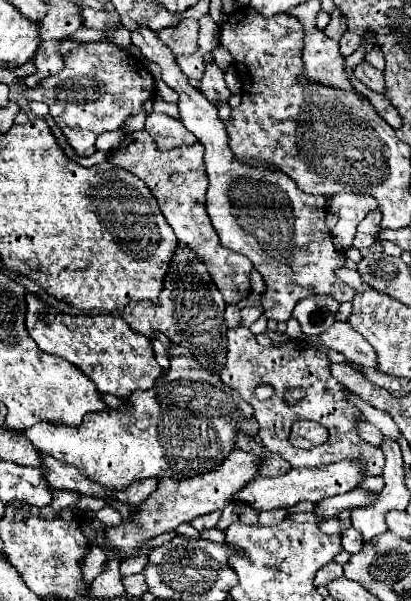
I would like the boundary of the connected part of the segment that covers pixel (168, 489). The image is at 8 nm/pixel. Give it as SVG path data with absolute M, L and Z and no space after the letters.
M233 448L233 452L223 460L223 464L219 464L217 468L213 468L207 474L199 474L199 476L183 478L183 480L163 478L163 480L159 480L159 488L139 506L135 516L131 516L129 520L123 520L123 524L117 528L107 528L105 544L117 548L121 552L121 556L127 558L127 556L133 556L135 550L141 544L145 544L147 540L151 540L163 532L175 530L181 522L191 522L195 516L215 512L215 510L223 510L223 516L219 520L221 530L225 530L233 522L257 524L259 510L255 512L253 506L249 506L245 502L239 504L239 500L231 502L231 498L241 488L245 488L245 484L249 484L253 478L259 476L259 468L261 468L261 456L257 456L253 452L245 452L241 448Z

